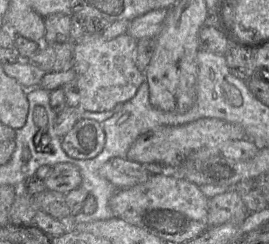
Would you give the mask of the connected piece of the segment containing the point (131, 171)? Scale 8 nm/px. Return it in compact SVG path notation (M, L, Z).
M119 157L107 161L100 168L99 173L118 189L141 184L147 181L150 176L143 164Z

